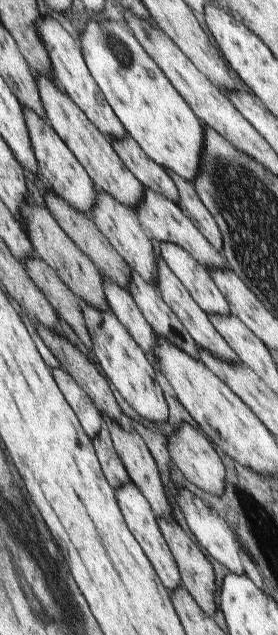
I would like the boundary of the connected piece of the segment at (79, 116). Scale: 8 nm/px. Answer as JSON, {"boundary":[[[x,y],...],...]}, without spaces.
{"boundary":[[[40,74],[39,86],[40,95],[43,96],[44,111],[46,117],[50,120],[50,126],[58,132],[60,139],[67,144],[79,162],[86,168],[87,174],[95,182],[96,189],[107,191],[120,204],[136,211],[140,202],[143,201],[146,188],[136,179],[136,176],[132,174],[123,160],[119,158],[118,152],[114,151],[111,146],[111,139],[98,130],[83,110],[80,110],[80,107],[76,106],[70,96],[61,91],[57,83],[52,82],[48,76]]]}

